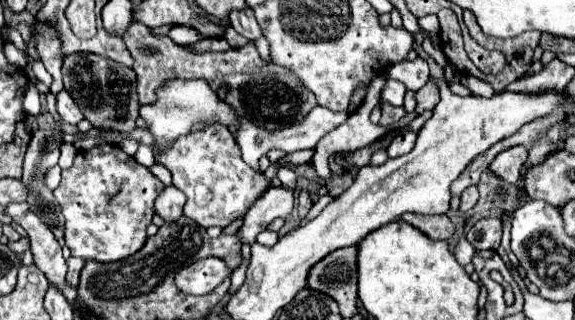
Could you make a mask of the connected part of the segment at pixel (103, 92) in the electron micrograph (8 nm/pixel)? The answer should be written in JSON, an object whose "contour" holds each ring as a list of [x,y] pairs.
{"contour":[[[70,55],[62,65],[64,89],[80,103],[86,119],[96,129],[114,129],[122,133],[130,133],[136,127],[138,119],[138,95],[136,95],[136,75],[128,67],[120,67],[120,63],[112,63],[100,55]]]}

